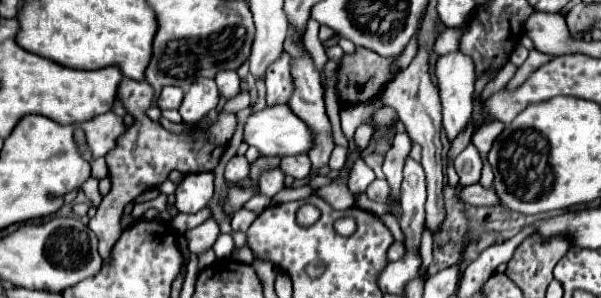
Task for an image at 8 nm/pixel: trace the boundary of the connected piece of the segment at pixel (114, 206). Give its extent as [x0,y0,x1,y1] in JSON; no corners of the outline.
[88,78,238,260]

